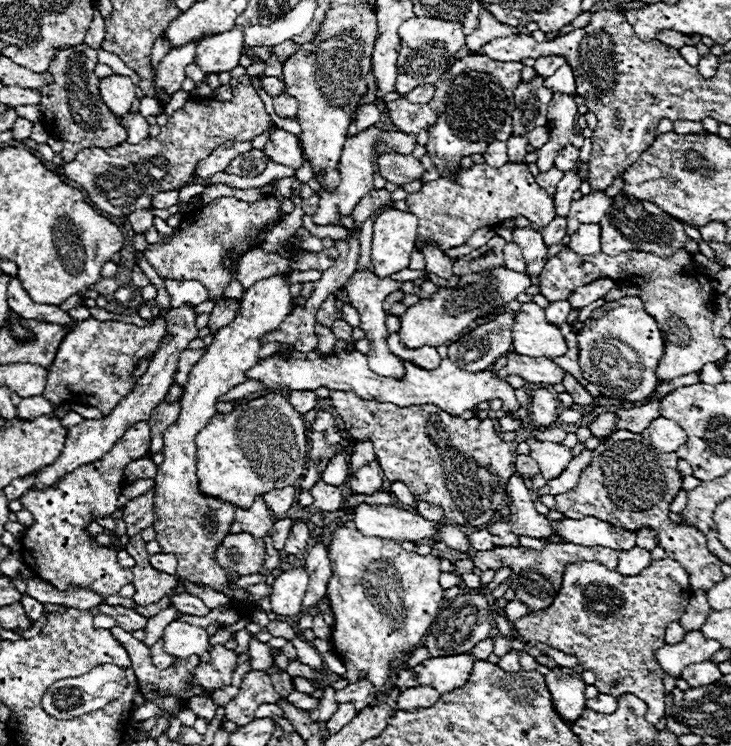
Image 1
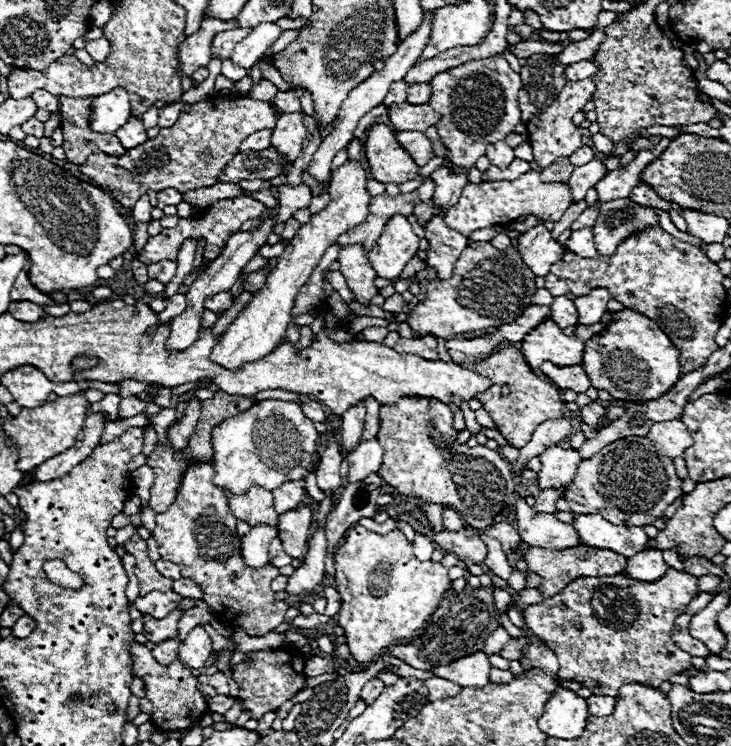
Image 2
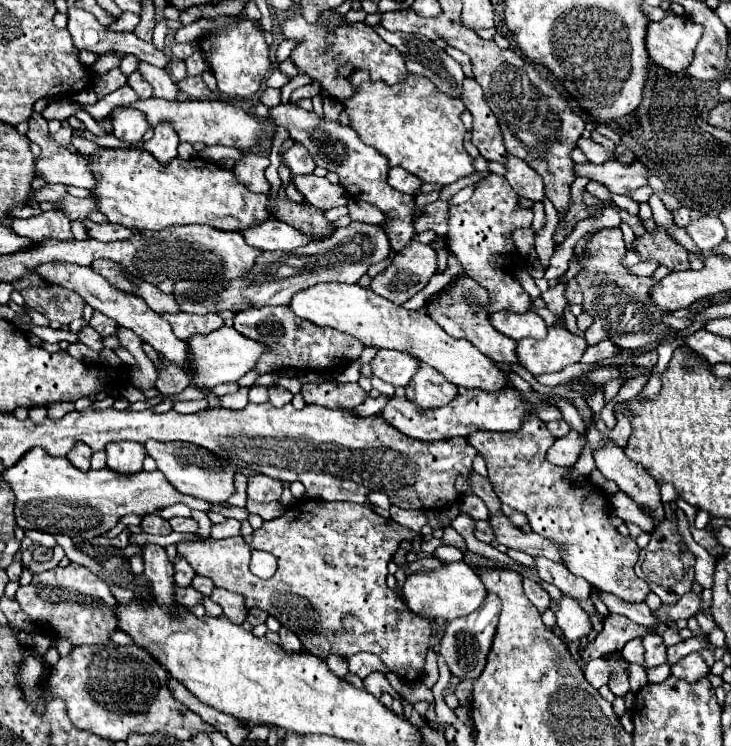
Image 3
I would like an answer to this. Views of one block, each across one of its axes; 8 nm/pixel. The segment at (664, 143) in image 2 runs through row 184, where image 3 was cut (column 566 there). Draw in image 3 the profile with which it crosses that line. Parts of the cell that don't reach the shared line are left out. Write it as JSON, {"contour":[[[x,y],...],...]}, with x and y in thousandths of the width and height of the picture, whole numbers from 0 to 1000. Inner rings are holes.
{"contour":[[[769,799],[763,807],[752,804],[752,818],[758,820],[761,836],[769,842],[777,858],[793,861],[799,853],[807,850],[807,828],[782,802]]]}

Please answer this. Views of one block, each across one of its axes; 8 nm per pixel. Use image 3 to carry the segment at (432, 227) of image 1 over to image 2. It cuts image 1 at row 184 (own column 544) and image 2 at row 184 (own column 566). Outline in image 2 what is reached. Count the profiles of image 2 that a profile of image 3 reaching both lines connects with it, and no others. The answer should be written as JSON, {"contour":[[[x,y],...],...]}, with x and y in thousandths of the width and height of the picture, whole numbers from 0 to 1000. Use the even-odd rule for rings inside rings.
{"contour":[[[725,228],[706,241],[681,241],[681,244],[657,244],[637,247],[629,271],[610,282],[610,300],[629,311],[632,316],[643,316],[643,311],[668,306],[676,300],[692,300],[709,295],[711,290],[733,290],[739,295],[763,298],[774,279],[782,273],[782,257],[774,244],[741,244],[736,231]]]}

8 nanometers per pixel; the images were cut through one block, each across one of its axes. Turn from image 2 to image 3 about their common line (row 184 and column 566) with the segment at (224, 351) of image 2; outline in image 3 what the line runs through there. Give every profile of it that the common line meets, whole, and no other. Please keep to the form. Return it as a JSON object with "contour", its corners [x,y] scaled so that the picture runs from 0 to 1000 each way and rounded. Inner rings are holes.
{"contour":[[[750,437],[744,456],[717,453],[709,458],[709,483],[728,501],[763,499],[777,488],[793,485],[802,456],[766,437]]]}

